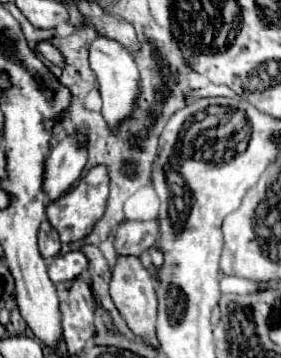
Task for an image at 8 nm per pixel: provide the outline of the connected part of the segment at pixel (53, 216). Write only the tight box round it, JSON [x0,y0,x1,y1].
[47,167,109,243]

